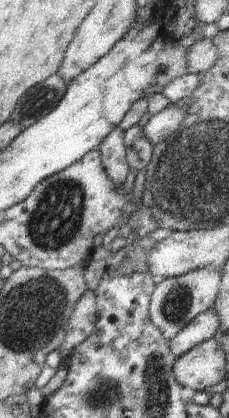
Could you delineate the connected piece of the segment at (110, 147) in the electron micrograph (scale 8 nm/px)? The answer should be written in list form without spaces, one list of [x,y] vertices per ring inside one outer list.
[[[120,127],[114,128],[99,146],[102,166],[116,186],[123,186],[129,172],[125,153],[124,133]]]

